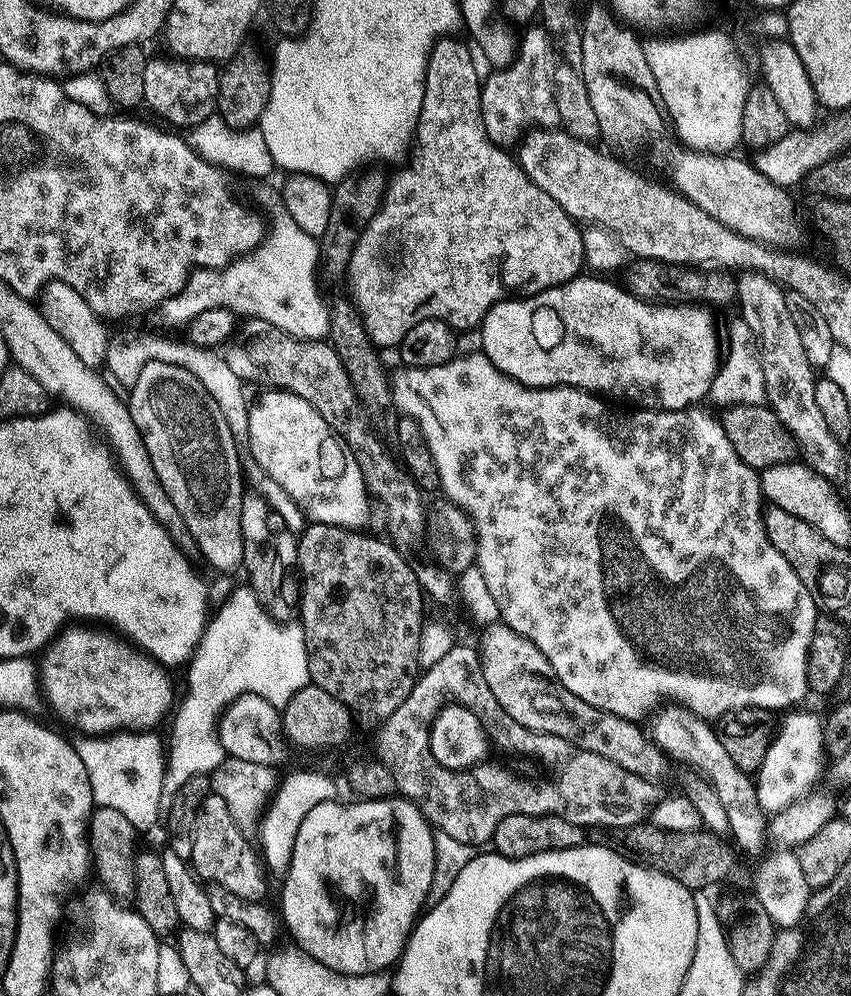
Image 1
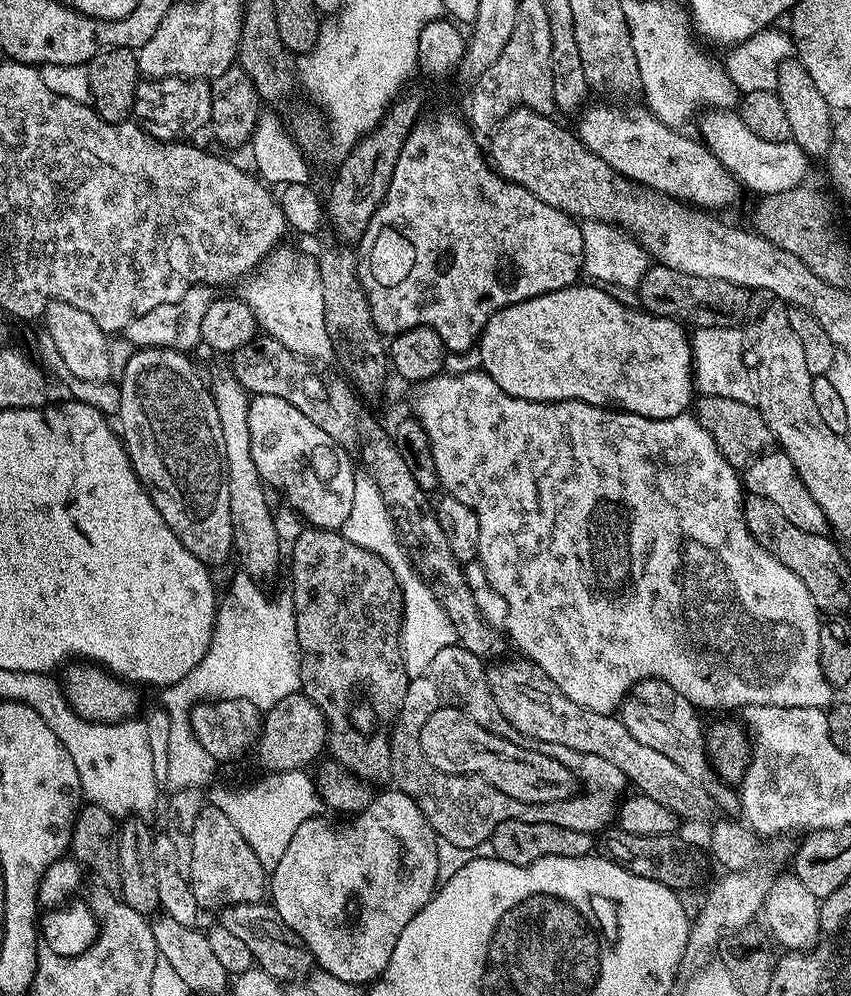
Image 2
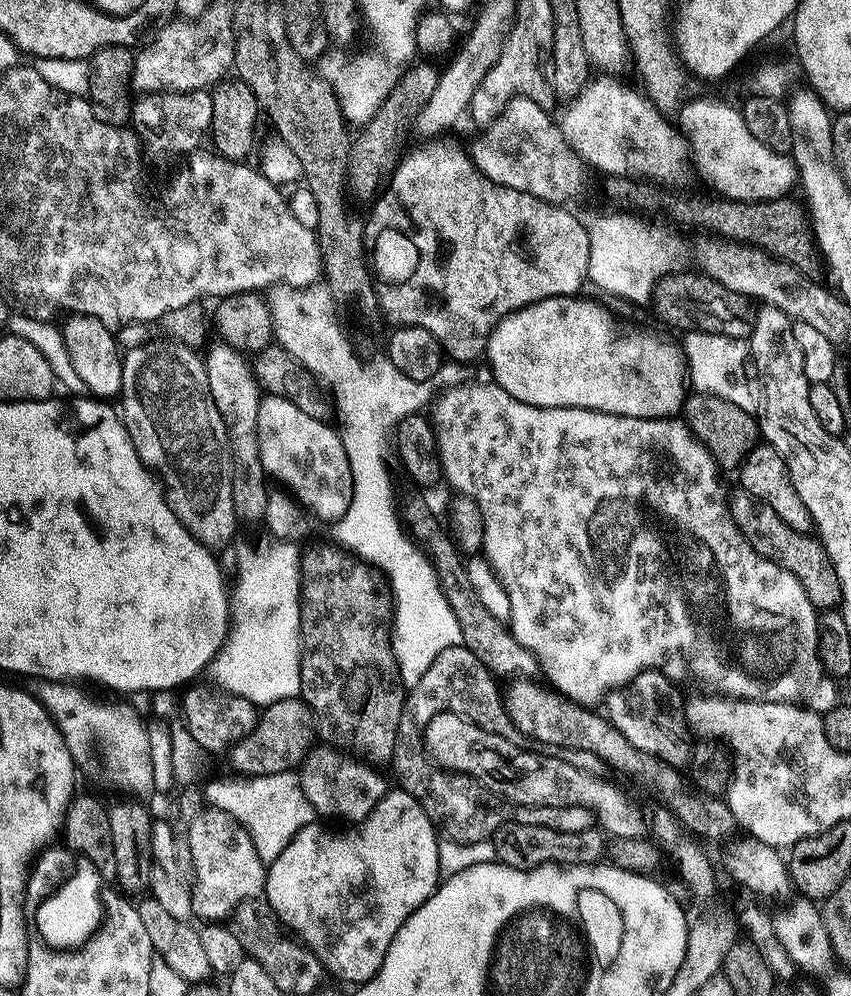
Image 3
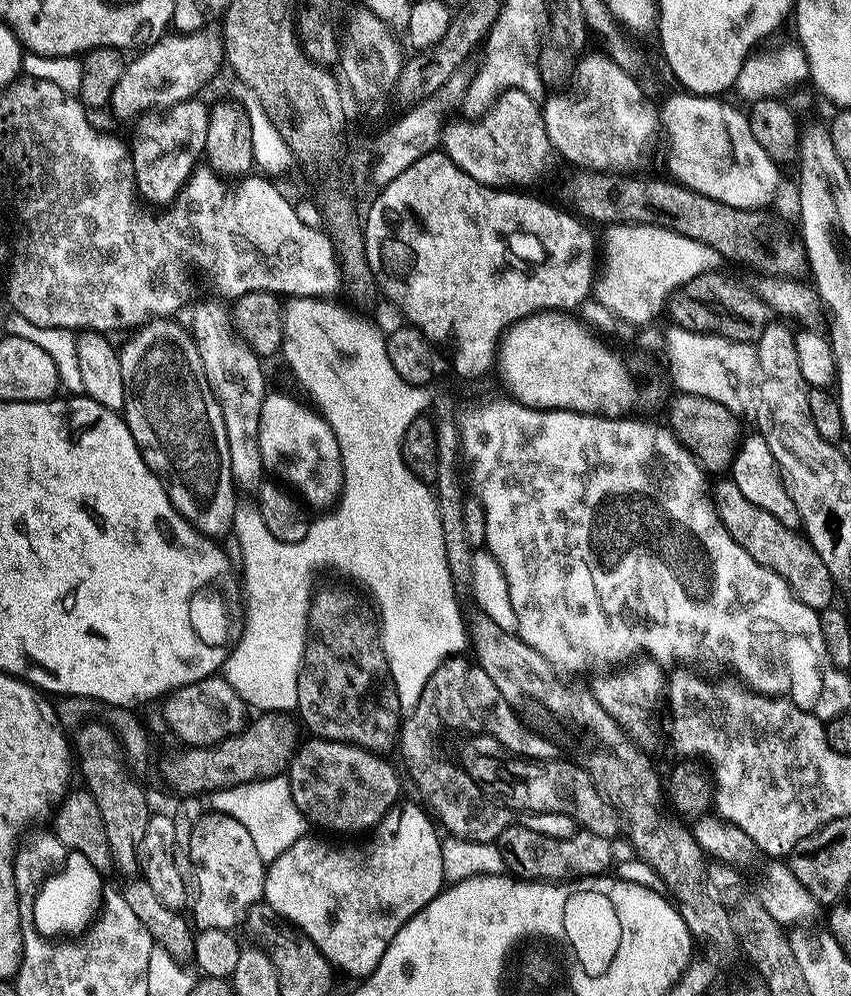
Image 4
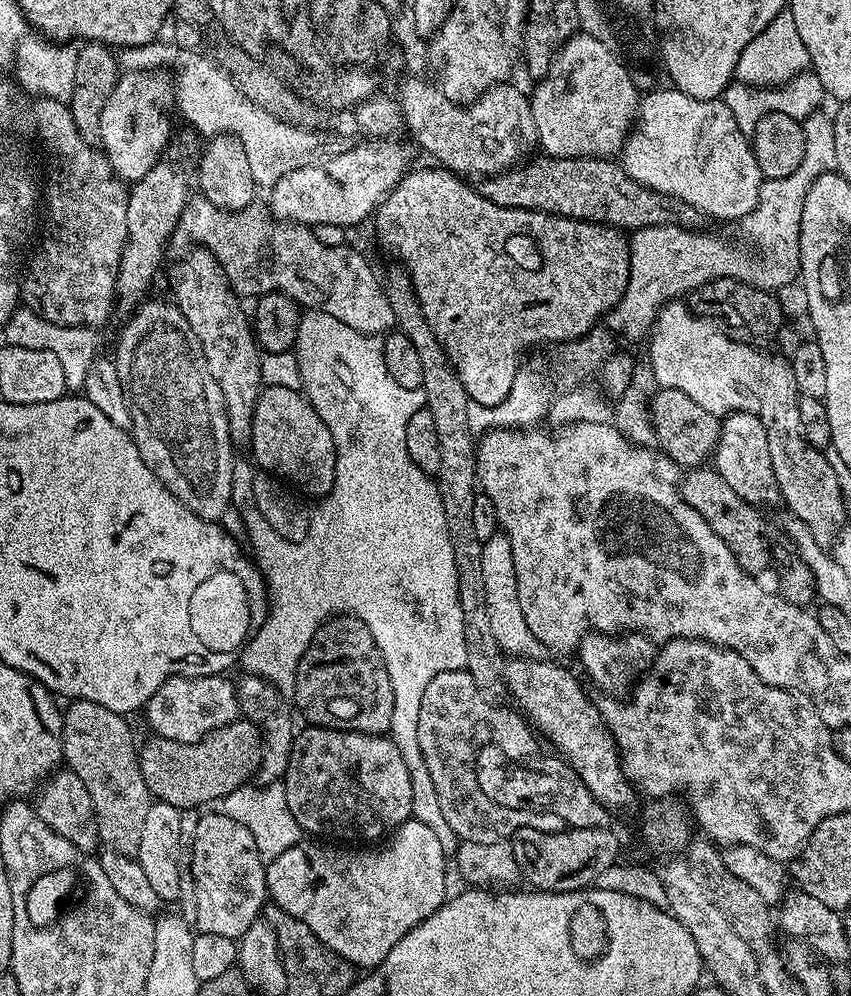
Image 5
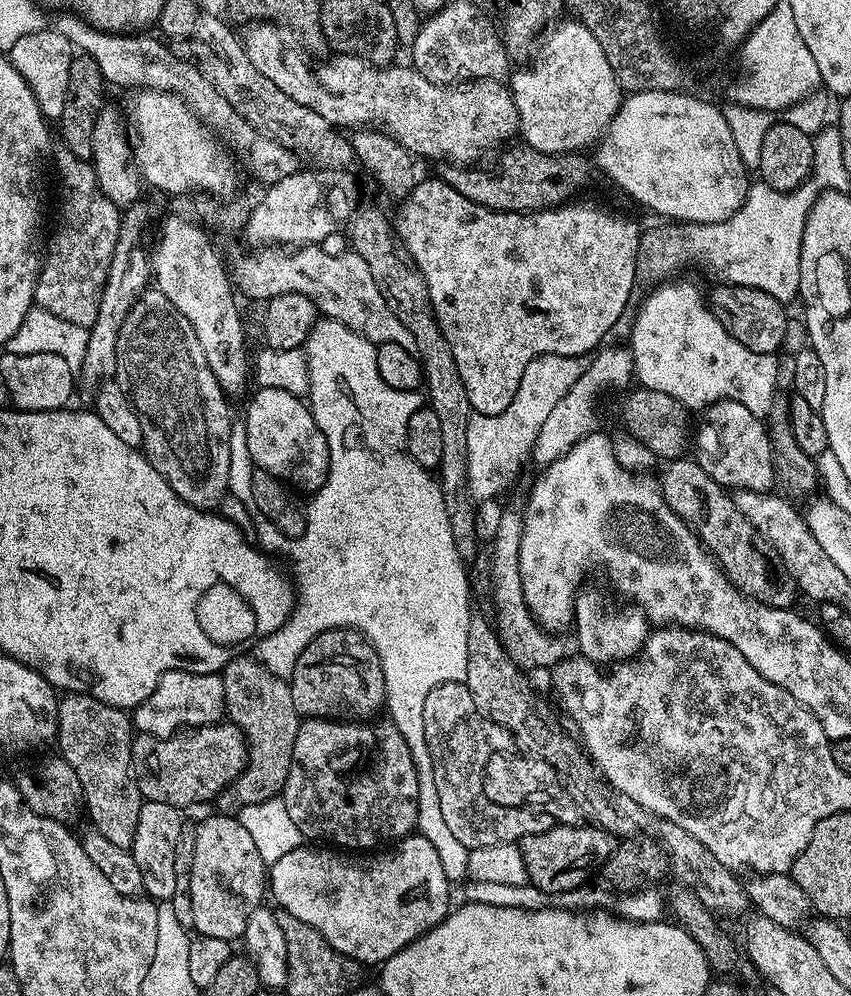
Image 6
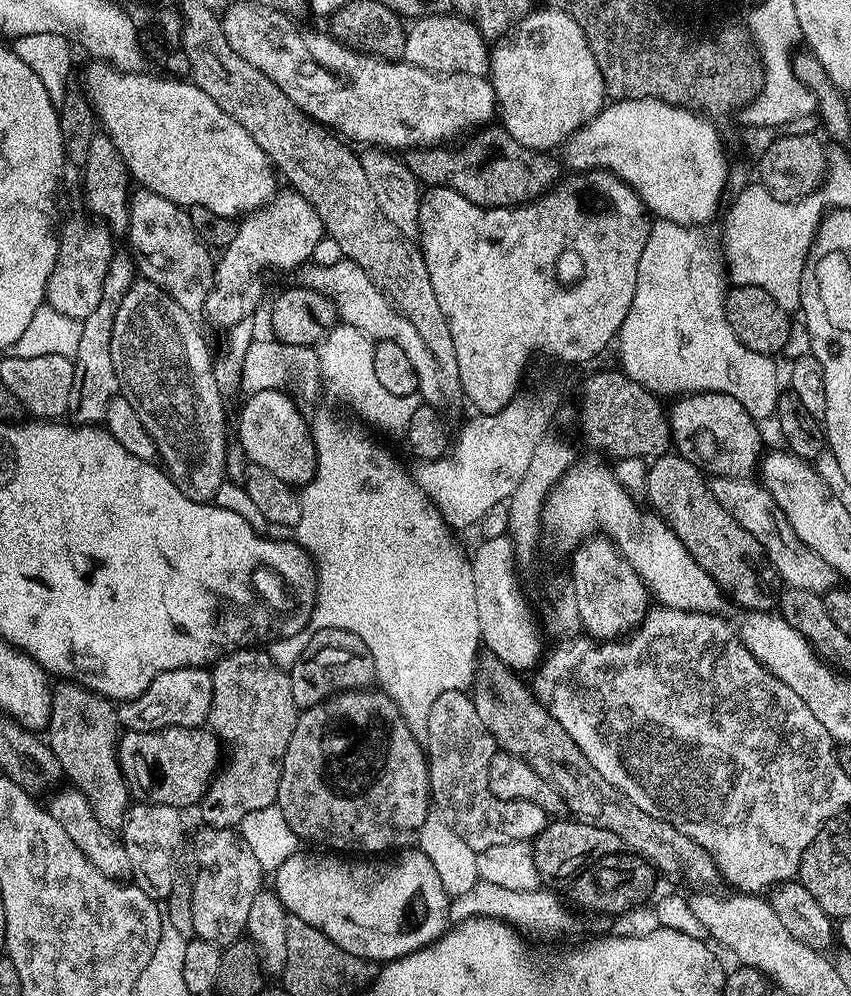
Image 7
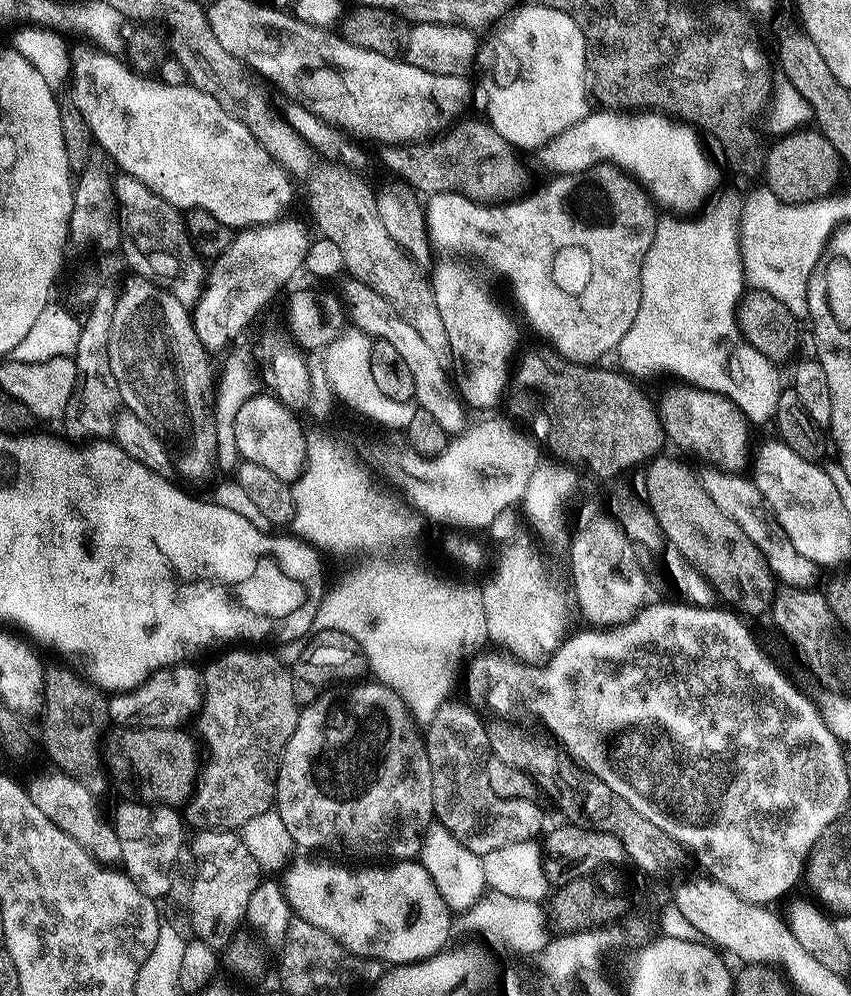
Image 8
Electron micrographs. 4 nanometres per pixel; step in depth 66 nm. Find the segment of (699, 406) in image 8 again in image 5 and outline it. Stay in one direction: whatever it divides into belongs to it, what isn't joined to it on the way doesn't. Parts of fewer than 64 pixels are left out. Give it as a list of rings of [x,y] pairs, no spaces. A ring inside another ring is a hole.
[[[755,412],[729,413],[721,421],[719,442],[713,452],[712,466],[724,482],[748,504],[767,508],[781,503],[780,487],[770,460],[766,428]]]

